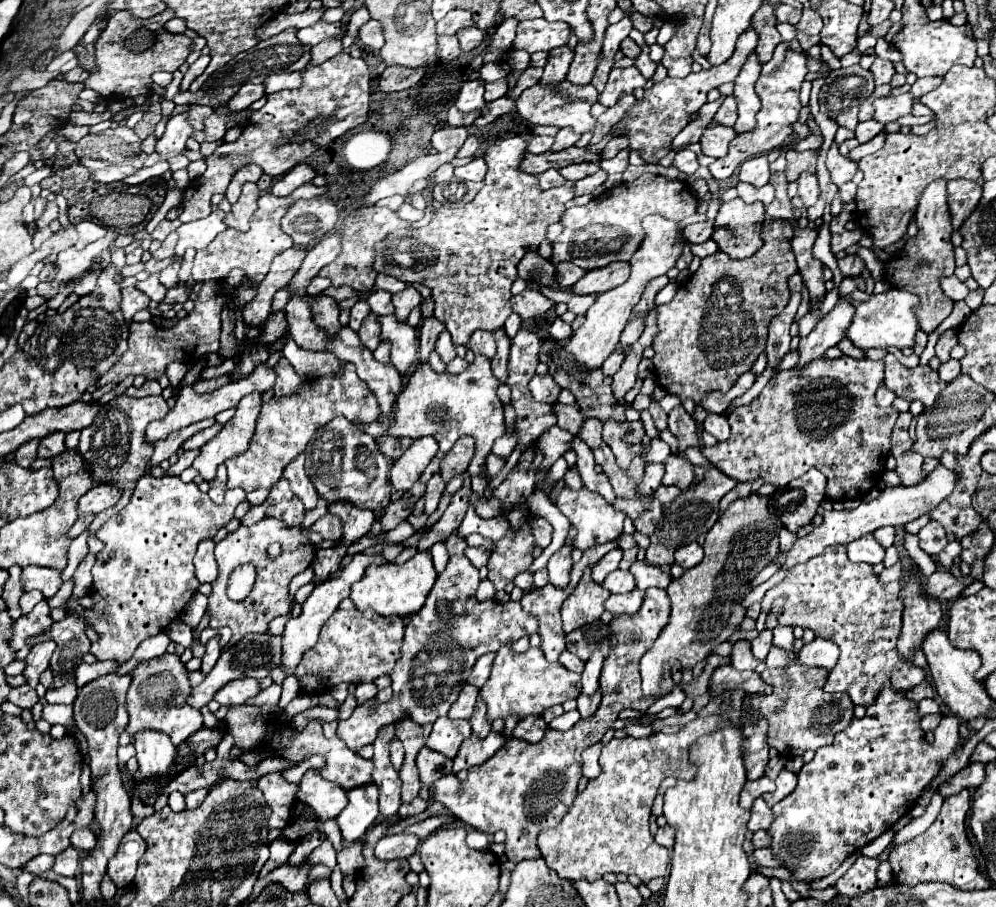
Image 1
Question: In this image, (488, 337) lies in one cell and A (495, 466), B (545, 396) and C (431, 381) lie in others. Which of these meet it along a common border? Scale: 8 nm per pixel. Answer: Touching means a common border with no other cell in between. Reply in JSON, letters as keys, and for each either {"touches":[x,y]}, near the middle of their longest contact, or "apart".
{"A":"apart","B":"apart","C":{"touches":[483,356]}}

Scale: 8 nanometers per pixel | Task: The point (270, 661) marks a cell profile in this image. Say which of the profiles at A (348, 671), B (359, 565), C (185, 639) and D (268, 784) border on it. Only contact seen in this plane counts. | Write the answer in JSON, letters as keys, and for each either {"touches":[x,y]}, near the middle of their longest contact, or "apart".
{"A":"apart","B":{"touches":[281,656]},"C":"apart","D":"apart"}

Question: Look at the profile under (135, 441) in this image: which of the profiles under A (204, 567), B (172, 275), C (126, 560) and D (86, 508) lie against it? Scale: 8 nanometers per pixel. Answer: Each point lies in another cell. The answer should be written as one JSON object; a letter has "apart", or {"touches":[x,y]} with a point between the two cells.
{"A":"apart","B":"apart","C":{"touches":[139,478]},"D":{"touches":[112,486]}}

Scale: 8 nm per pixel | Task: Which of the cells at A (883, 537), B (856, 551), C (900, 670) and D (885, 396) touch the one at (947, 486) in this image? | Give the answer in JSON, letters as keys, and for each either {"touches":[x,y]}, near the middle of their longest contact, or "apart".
{"A":{"touches":[885,526]},"B":{"touches":[859,538]},"C":{"touches":[817,554]},"D":"apart"}

